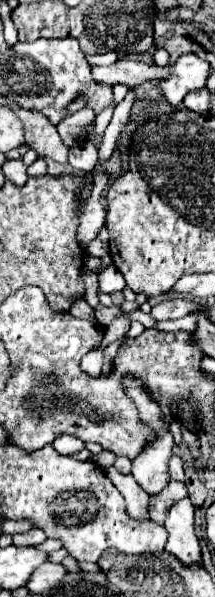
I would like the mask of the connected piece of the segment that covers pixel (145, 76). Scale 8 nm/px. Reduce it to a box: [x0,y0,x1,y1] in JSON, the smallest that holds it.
[91,60,171,86]

